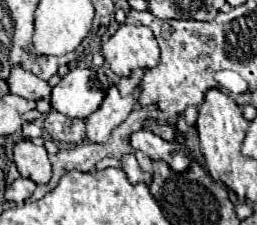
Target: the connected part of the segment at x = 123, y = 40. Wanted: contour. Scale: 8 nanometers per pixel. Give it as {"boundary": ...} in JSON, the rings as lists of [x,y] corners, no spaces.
{"boundary":[[[123,23],[117,33],[103,43],[101,53],[111,71],[119,77],[129,77],[135,69],[151,69],[159,61],[159,45],[153,31],[145,25]]]}

